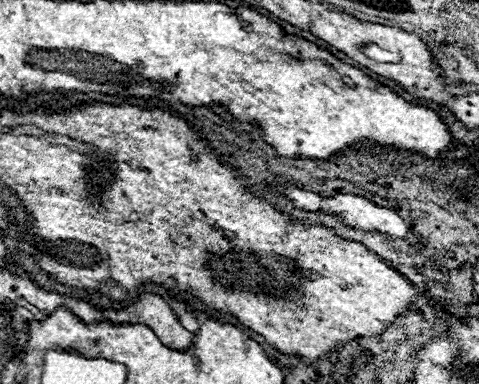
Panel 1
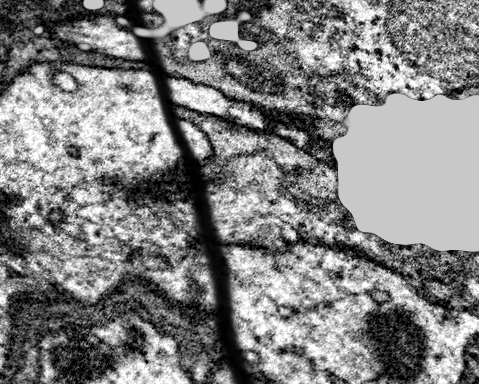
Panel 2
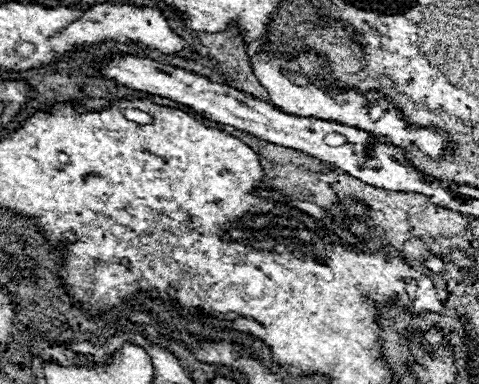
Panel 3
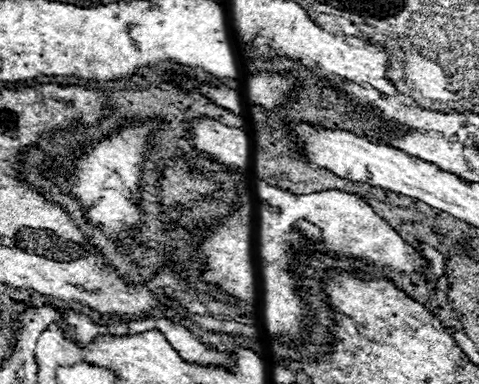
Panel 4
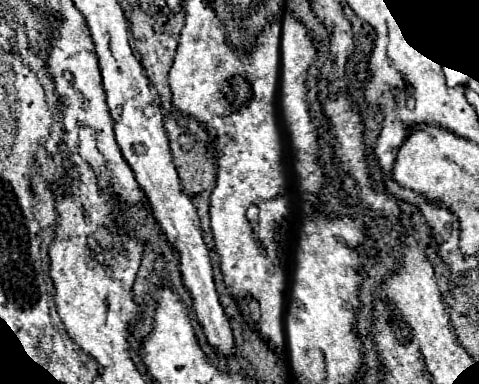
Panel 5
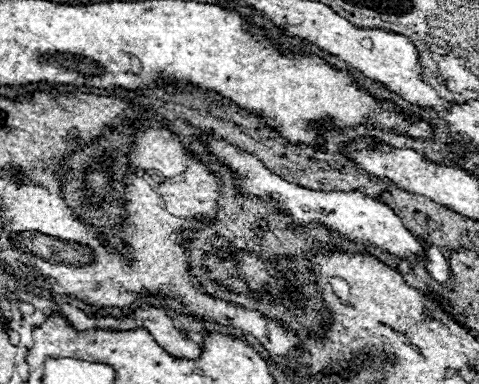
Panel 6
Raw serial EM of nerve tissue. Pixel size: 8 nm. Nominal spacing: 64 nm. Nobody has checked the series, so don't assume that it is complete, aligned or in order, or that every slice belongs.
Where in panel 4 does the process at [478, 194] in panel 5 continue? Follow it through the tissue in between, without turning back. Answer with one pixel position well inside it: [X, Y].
[152, 376]

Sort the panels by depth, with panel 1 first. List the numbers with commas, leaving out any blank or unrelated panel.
1, 6, 4, 5, 3, 2

